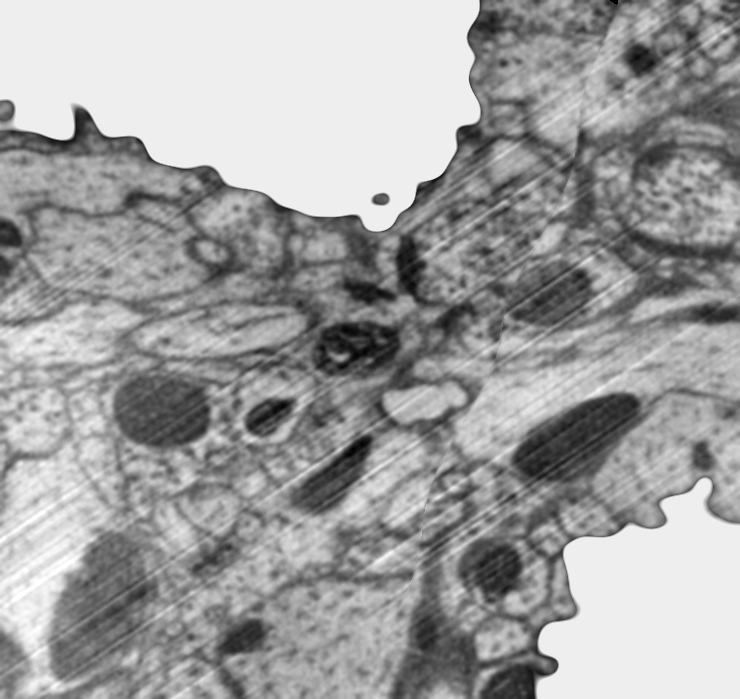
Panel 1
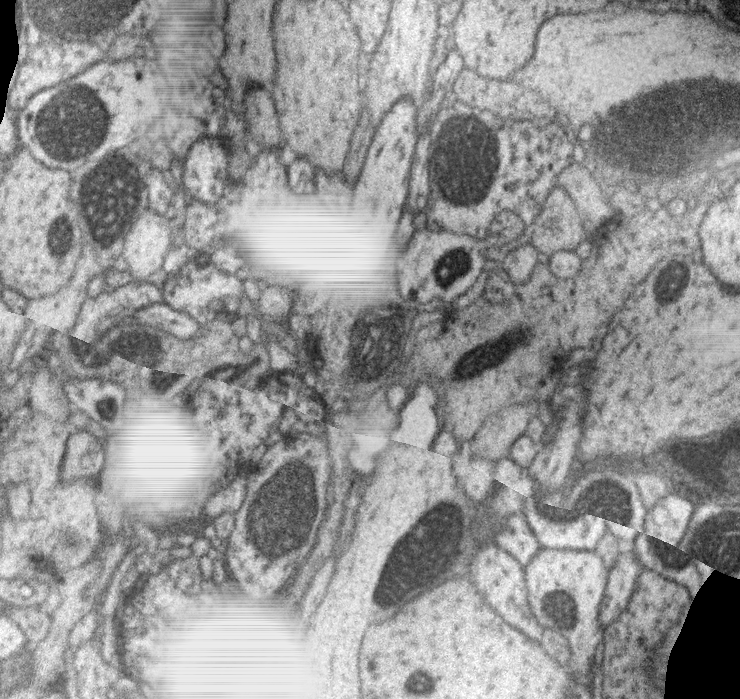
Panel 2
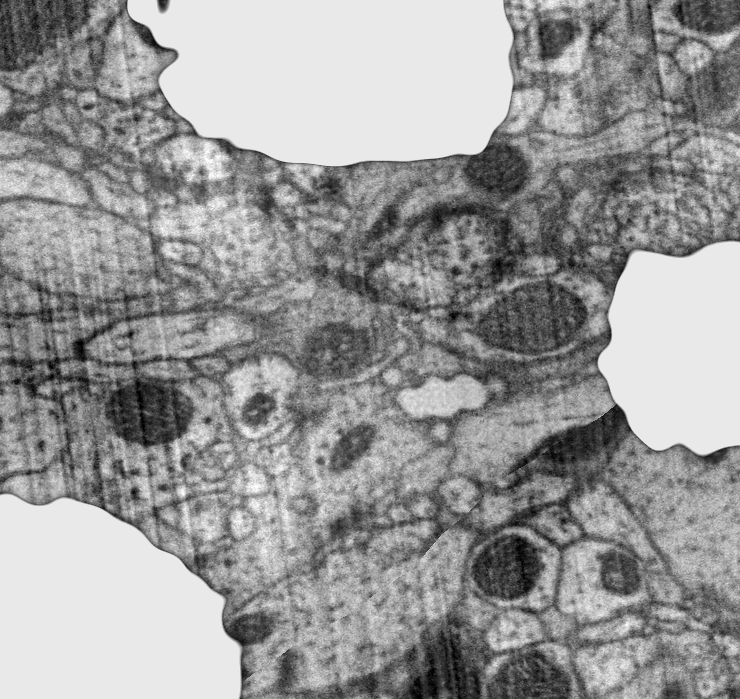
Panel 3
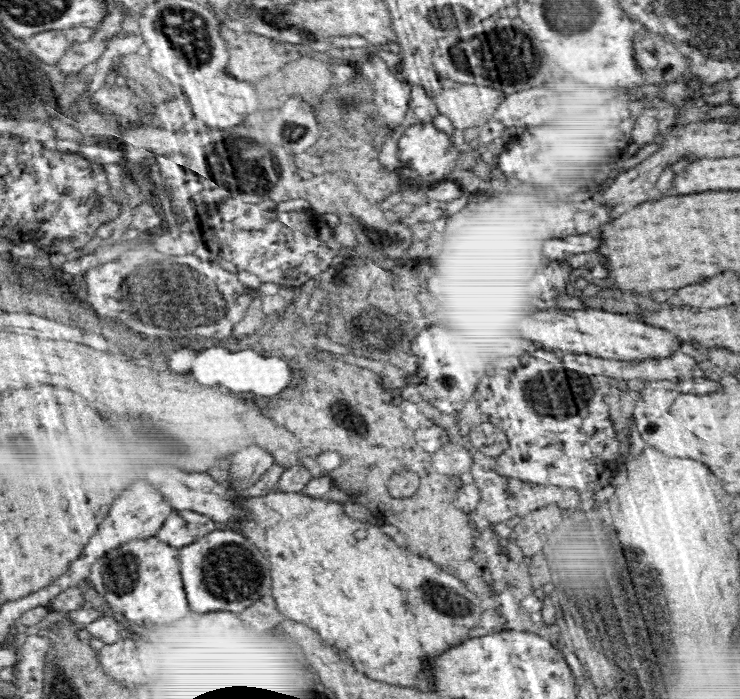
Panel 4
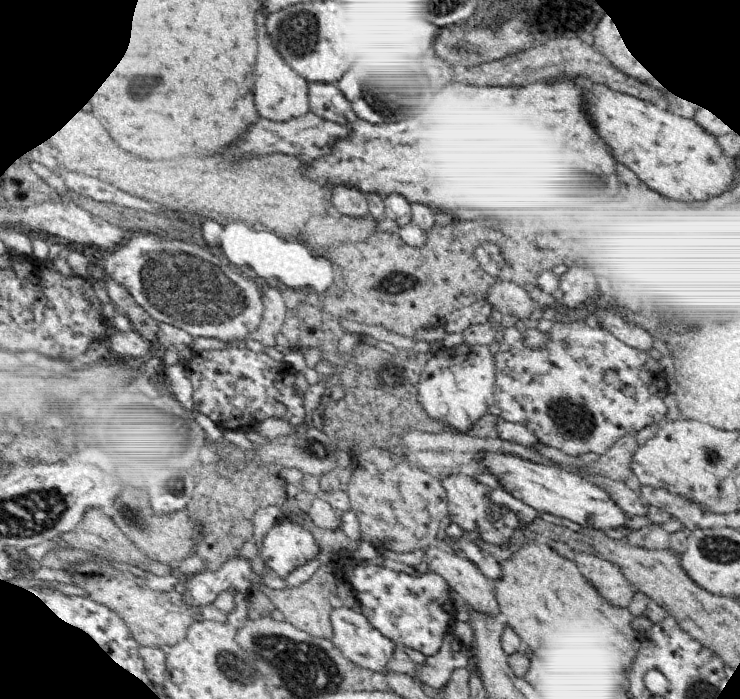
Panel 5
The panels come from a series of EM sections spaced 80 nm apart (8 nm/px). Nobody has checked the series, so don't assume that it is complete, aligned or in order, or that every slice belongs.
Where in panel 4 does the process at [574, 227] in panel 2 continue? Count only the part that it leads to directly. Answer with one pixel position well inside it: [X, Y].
[501, 498]

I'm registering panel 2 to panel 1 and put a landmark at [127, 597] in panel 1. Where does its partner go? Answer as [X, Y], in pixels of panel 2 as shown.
[653, 152]

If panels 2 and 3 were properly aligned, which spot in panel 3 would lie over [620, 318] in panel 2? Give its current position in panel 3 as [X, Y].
[284, 587]

